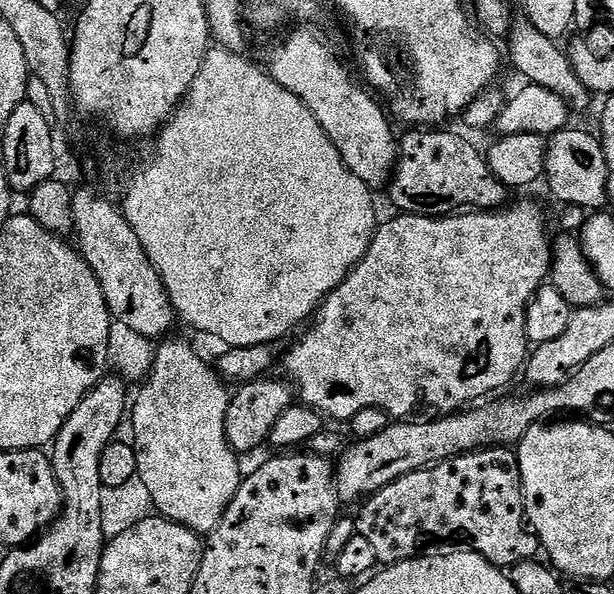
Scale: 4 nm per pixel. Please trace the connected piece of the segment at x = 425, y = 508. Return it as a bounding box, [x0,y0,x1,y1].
[355,446,539,570]

